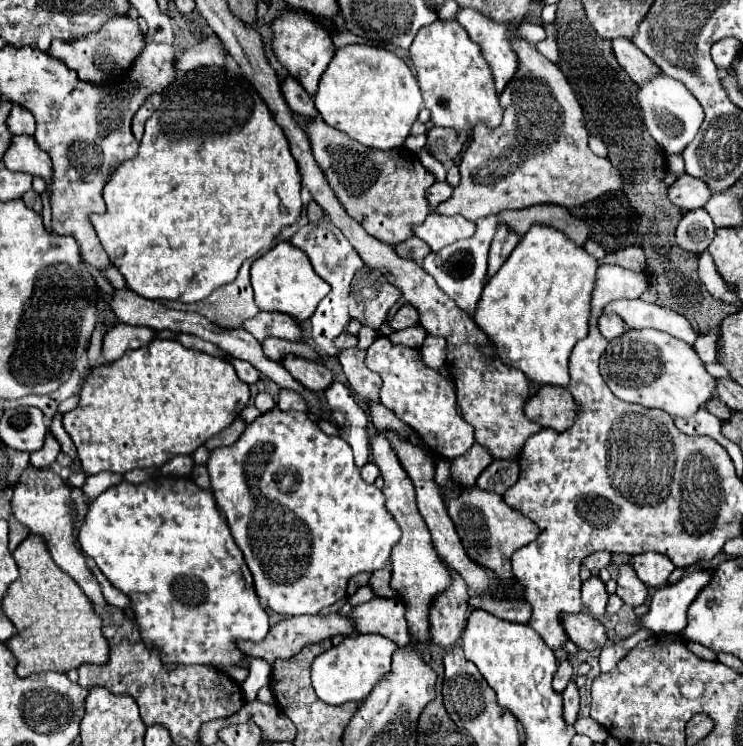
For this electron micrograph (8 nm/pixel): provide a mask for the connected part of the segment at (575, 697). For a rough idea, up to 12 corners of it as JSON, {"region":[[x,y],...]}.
{"region":[[575,683],[563,691],[565,721],[573,725],[579,713],[579,691]]}

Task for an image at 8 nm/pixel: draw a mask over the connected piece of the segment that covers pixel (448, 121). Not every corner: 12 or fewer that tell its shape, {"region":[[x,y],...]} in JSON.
{"region":[[457,21],[409,51],[433,125],[493,129],[501,109],[481,49]]}

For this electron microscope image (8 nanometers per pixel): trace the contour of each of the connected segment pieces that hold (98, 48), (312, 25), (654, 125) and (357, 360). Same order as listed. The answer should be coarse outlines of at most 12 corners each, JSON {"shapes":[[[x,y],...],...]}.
{"shapes":[[[131,17],[73,39],[73,57],[57,57],[83,81],[125,71],[145,47]],[[283,11],[273,55],[315,95],[337,51],[319,17]],[[665,73],[637,83],[653,139],[681,153],[703,123],[699,101]],[[339,351],[353,393],[365,403],[379,401],[381,377],[365,367],[365,351]]]}

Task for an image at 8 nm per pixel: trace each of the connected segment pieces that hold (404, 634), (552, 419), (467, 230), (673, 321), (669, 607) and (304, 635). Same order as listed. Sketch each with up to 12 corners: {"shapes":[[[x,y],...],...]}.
{"shapes":[[[373,597],[353,607],[359,633],[399,647],[415,643],[401,599]],[[541,387],[523,413],[543,429],[573,425],[567,389]],[[429,213],[413,235],[433,253],[475,233],[461,215]],[[641,299],[611,301],[603,313],[629,329],[665,331],[689,345],[691,323],[675,311]],[[695,569],[675,585],[659,587],[641,627],[681,633],[689,605],[711,579]],[[287,617],[259,643],[237,641],[247,657],[290,659],[305,645],[355,633],[349,617]]]}

